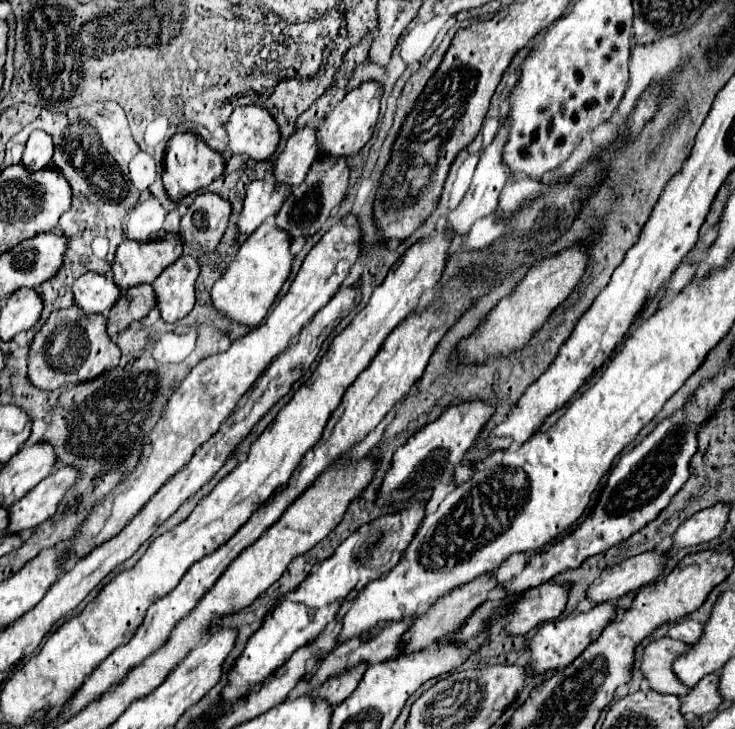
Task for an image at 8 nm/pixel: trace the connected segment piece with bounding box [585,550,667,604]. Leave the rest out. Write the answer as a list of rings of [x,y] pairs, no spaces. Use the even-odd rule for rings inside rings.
[[[655,550],[627,558],[621,564],[601,572],[601,576],[587,588],[585,598],[593,604],[615,602],[627,592],[639,590],[641,586],[657,580],[657,576],[663,570],[665,560],[667,556]]]

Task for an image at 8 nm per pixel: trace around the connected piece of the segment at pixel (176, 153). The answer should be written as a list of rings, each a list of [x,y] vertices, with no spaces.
[[[177,132],[171,136],[165,148],[165,158],[163,158],[163,186],[167,196],[173,202],[179,202],[191,192],[197,192],[199,188],[207,188],[217,176],[223,174],[223,158],[219,152],[211,150],[199,136],[193,132]]]

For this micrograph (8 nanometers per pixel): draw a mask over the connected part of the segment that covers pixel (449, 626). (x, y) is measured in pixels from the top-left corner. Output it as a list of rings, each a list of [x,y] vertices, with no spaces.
[[[491,572],[489,576],[477,576],[477,580],[471,580],[469,584],[461,586],[461,588],[455,588],[453,592],[449,592],[449,596],[443,596],[441,600],[437,600],[437,604],[433,604],[429,608],[427,614],[419,616],[415,620],[415,624],[411,626],[411,630],[405,634],[405,642],[403,642],[403,650],[401,652],[415,652],[415,650],[423,650],[427,646],[431,646],[435,640],[441,640],[447,632],[453,632],[457,630],[465,620],[467,616],[473,614],[475,608],[481,606],[481,602],[487,600],[487,594],[497,586],[497,578],[495,578],[495,572]]]

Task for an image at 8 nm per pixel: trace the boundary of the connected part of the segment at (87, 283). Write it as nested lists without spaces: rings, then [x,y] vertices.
[[[87,272],[73,284],[73,300],[87,314],[107,314],[119,296],[121,290],[103,274]]]

